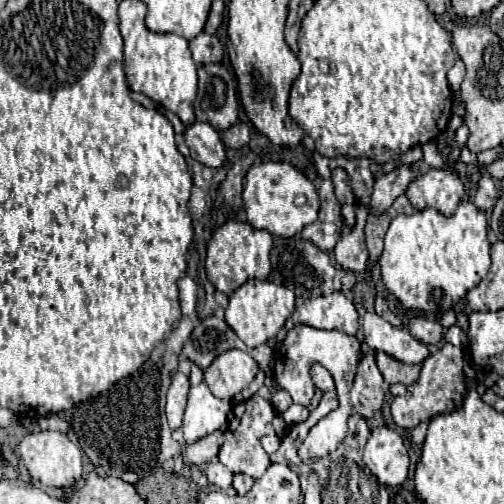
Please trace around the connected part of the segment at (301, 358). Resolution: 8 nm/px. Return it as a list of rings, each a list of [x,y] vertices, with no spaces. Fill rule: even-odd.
[[[305,324],[293,326],[285,340],[281,342],[281,346],[277,348],[277,356],[275,356],[275,380],[279,384],[279,388],[283,388],[285,392],[291,394],[295,404],[301,406],[309,406],[311,398],[313,398],[313,382],[309,380],[309,366],[313,362],[323,364],[337,386],[337,394],[339,394],[339,402],[343,404],[343,412],[349,414],[351,412],[351,402],[349,402],[349,388],[353,384],[355,378],[355,370],[359,364],[361,352],[357,348],[357,338],[347,336],[345,332],[337,332],[337,330],[317,330]]]

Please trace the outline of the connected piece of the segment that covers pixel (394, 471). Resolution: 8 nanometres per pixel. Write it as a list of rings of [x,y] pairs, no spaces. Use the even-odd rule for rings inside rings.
[[[377,426],[371,432],[371,438],[365,444],[363,462],[385,486],[399,486],[407,480],[407,448],[401,436],[387,426]]]

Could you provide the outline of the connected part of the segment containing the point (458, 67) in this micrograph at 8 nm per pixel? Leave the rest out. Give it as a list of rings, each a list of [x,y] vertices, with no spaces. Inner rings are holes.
[[[457,60],[455,66],[447,72],[447,78],[449,78],[449,86],[451,86],[451,90],[455,92],[455,90],[459,88],[459,84],[463,82],[463,78],[465,78],[465,64],[463,64],[461,60]]]

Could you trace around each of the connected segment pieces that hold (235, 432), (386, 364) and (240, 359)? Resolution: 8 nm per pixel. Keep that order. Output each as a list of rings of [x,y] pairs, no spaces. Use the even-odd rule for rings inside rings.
[[[255,394],[249,400],[245,400],[245,412],[243,412],[243,416],[239,416],[237,422],[233,422],[229,426],[229,430],[225,432],[225,444],[219,450],[219,460],[233,474],[239,474],[241,472],[241,474],[247,474],[247,476],[251,476],[251,478],[257,480],[269,468],[269,464],[271,464],[269,454],[261,448],[261,442],[259,440],[261,440],[261,436],[273,432],[271,420],[273,420],[273,406],[269,402],[265,402],[259,394]]]
[[[377,352],[377,366],[389,384],[397,384],[397,382],[413,384],[421,372],[421,364],[405,364],[391,358],[385,352]]]
[[[227,350],[205,370],[205,384],[219,400],[231,400],[251,384],[257,372],[259,366],[251,354],[243,350]]]

